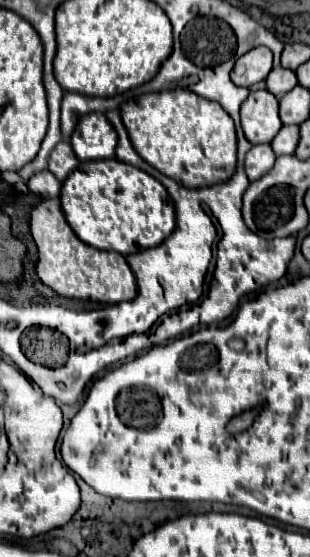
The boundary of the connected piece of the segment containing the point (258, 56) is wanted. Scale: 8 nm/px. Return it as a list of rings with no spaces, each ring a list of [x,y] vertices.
[[[253,47],[243,57],[237,59],[231,79],[235,85],[251,87],[257,81],[267,79],[273,65],[273,53],[267,47]]]

